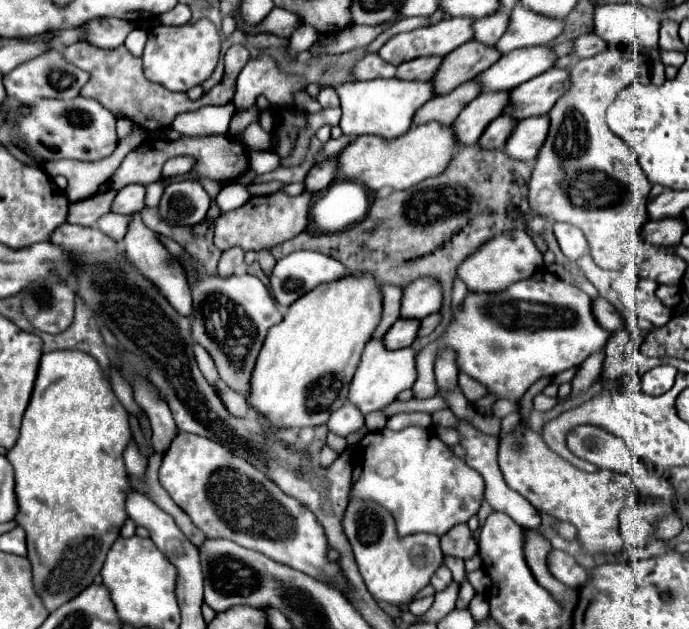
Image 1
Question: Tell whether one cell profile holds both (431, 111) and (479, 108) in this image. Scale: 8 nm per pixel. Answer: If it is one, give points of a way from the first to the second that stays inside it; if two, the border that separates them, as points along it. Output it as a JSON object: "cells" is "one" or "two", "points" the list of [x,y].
{"cells":"two","points":[[452,126],[454,121],[460,116],[462,109],[470,101],[478,97],[482,91]]}

